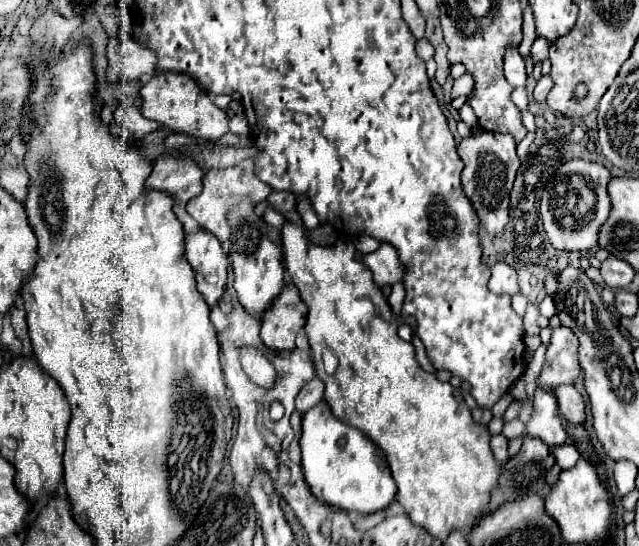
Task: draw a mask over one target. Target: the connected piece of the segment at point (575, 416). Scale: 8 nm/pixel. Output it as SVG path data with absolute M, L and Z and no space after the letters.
M562 384L560 388L554 390L554 396L558 400L560 412L566 416L568 422L572 424L584 422L584 400L572 384Z

